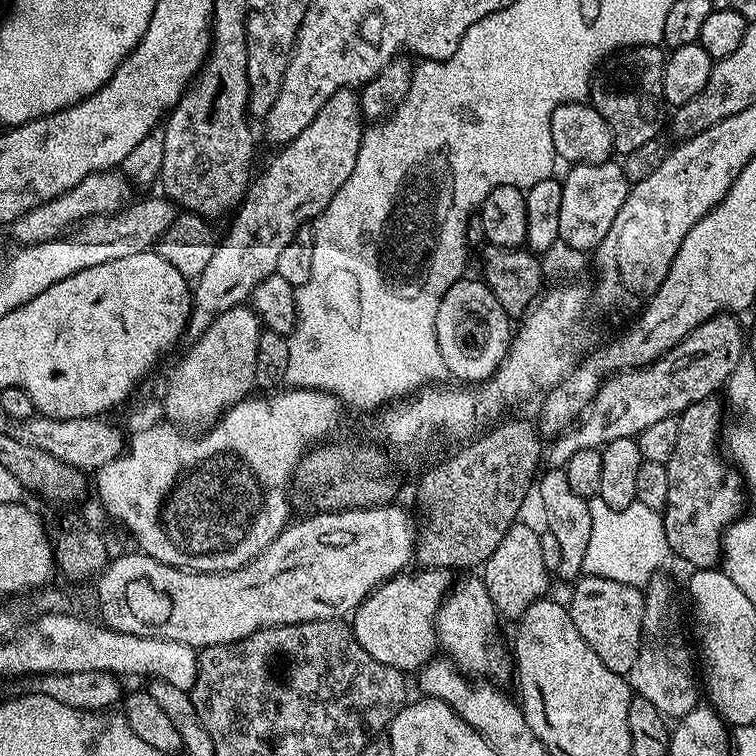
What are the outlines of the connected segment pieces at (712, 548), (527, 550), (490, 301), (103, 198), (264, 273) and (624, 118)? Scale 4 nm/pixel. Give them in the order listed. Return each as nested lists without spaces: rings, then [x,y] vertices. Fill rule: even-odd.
[[[709,398],[680,413],[678,446],[667,462],[670,491],[666,493],[666,506],[662,513],[666,538],[671,555],[681,556],[686,563],[692,564],[693,569],[714,568],[721,563],[724,532],[745,511],[745,481],[735,467],[726,463],[718,447],[722,436],[718,401]]]
[[[513,524],[510,530],[506,530],[506,538],[494,546],[494,554],[490,554],[490,558],[482,565],[482,579],[497,613],[501,617],[509,616],[512,622],[519,621],[520,615],[530,610],[535,600],[545,599],[549,595],[550,572],[542,559],[540,535],[528,524]]]
[[[461,278],[446,290],[438,306],[436,337],[438,350],[442,350],[444,371],[449,377],[457,376],[460,382],[489,380],[495,374],[502,358],[508,353],[514,335],[513,321],[498,306],[498,298],[488,289],[483,279]]]
[[[109,170],[90,174],[86,178],[82,178],[82,182],[78,182],[78,186],[66,190],[66,194],[13,220],[10,225],[12,236],[16,239],[13,241],[17,245],[21,245],[41,244],[47,240],[61,239],[69,230],[75,229],[77,225],[89,220],[92,216],[110,216],[113,212],[127,208],[133,199],[132,191],[134,188],[128,177],[119,171]]]
[[[339,88],[330,102],[318,110],[314,122],[298,138],[283,145],[268,169],[251,181],[231,217],[228,233],[217,243],[206,270],[195,281],[186,329],[189,337],[203,334],[218,314],[241,307],[258,284],[275,273],[278,257],[290,246],[298,229],[315,221],[330,206],[330,198],[338,194],[342,182],[350,178],[365,131],[359,95],[353,89]]]
[[[647,44],[627,49],[626,56],[628,60],[622,61],[605,80],[597,79],[590,89],[590,103],[598,110],[598,114],[602,114],[602,118],[606,118],[606,126],[610,126],[612,135],[612,147],[620,154],[630,153],[637,150],[638,146],[657,139],[656,131],[660,128],[660,108],[662,109],[664,98],[662,74],[666,59],[665,49],[655,44]]]

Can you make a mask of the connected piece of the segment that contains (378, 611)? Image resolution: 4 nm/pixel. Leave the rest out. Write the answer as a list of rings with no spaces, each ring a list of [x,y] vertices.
[[[425,568],[416,570],[413,576],[408,575],[391,576],[379,588],[374,589],[350,616],[350,627],[358,646],[362,646],[370,658],[378,658],[378,662],[394,666],[405,674],[411,674],[412,671],[415,673],[437,655],[436,615],[454,579],[453,573],[446,568]]]

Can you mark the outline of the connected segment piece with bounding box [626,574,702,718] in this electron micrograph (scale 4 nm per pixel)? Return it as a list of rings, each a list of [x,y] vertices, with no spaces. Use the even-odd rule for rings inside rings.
[[[657,574],[648,581],[643,594],[642,638],[638,662],[634,662],[626,679],[632,685],[633,693],[646,698],[646,702],[651,702],[653,706],[658,706],[663,716],[679,718],[690,714],[690,710],[701,703],[702,688],[698,683],[698,668],[694,663],[693,649],[692,652],[688,649],[688,640],[684,637],[683,626],[680,625],[680,604],[676,601],[676,588],[664,574]]]

